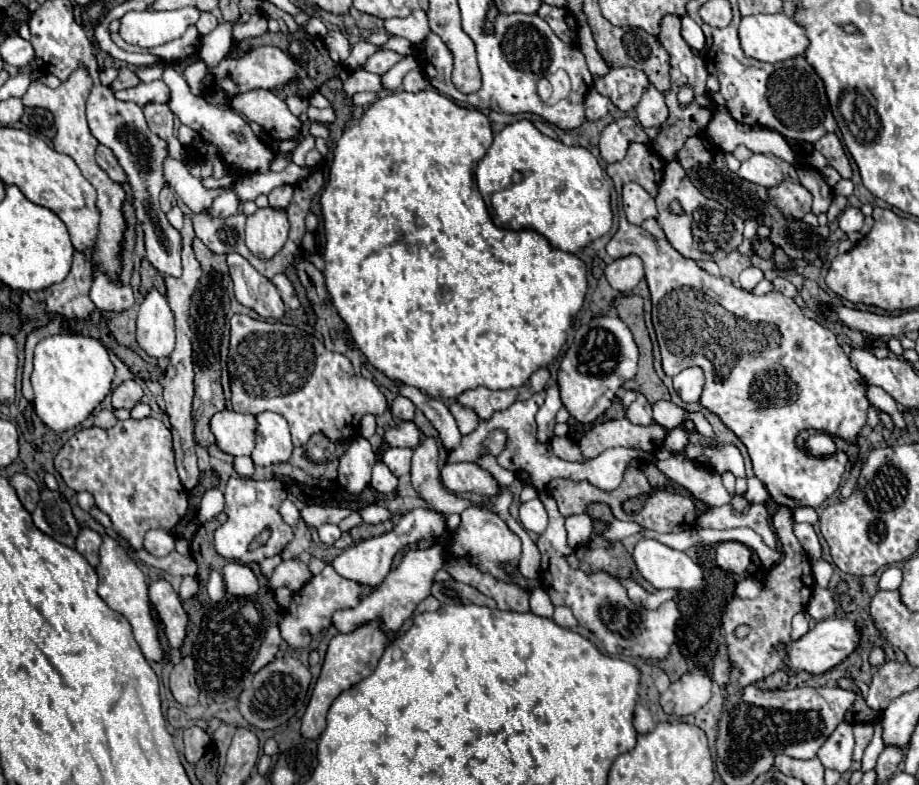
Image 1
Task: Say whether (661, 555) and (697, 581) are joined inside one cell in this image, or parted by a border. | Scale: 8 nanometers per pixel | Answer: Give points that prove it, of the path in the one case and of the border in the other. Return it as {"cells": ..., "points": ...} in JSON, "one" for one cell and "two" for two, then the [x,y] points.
{"cells":"one","points":[[676,568]]}

